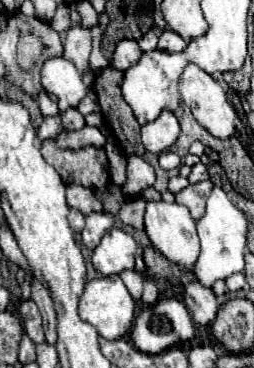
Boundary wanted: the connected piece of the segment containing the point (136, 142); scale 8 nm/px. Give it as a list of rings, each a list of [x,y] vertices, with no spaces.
[[[105,68],[105,70],[101,70],[101,72],[95,76],[95,94],[97,94],[99,104],[101,104],[101,114],[103,114],[105,122],[109,124],[111,132],[115,134],[115,138],[119,140],[119,144],[121,144],[125,156],[137,154],[137,156],[141,156],[143,160],[147,160],[147,162],[155,168],[155,172],[157,172],[157,182],[155,182],[153,188],[159,190],[159,192],[165,192],[165,190],[167,190],[167,182],[169,182],[169,174],[171,174],[171,172],[159,168],[157,156],[145,150],[145,146],[143,146],[143,142],[141,142],[141,126],[139,126],[139,122],[135,120],[135,116],[133,116],[129,104],[127,104],[127,102],[123,100],[123,96],[121,96],[121,78],[123,78],[123,72],[111,70],[111,68]]]

